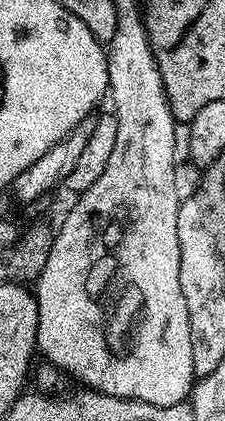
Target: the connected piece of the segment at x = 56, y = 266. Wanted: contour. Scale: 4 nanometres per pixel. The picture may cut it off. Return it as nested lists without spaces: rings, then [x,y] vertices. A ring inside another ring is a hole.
[[[120,22],[113,33],[107,53],[107,82],[109,84],[109,99],[115,102],[113,113],[117,117],[117,145],[109,156],[109,165],[105,165],[105,173],[89,185],[78,196],[79,199],[67,211],[63,224],[55,231],[53,249],[45,252],[45,269],[39,271],[39,277],[34,284],[35,299],[38,301],[37,341],[35,346],[40,356],[44,355],[50,366],[58,369],[64,376],[72,375],[80,379],[84,388],[99,391],[103,395],[112,395],[118,399],[136,399],[149,405],[177,405],[188,402],[189,396],[197,382],[193,369],[193,345],[189,333],[189,309],[185,305],[185,297],[181,289],[181,245],[177,241],[177,213],[181,200],[177,197],[173,186],[174,159],[174,127],[176,120],[171,112],[167,94],[163,88],[163,78],[147,36],[147,28],[142,22]]]

